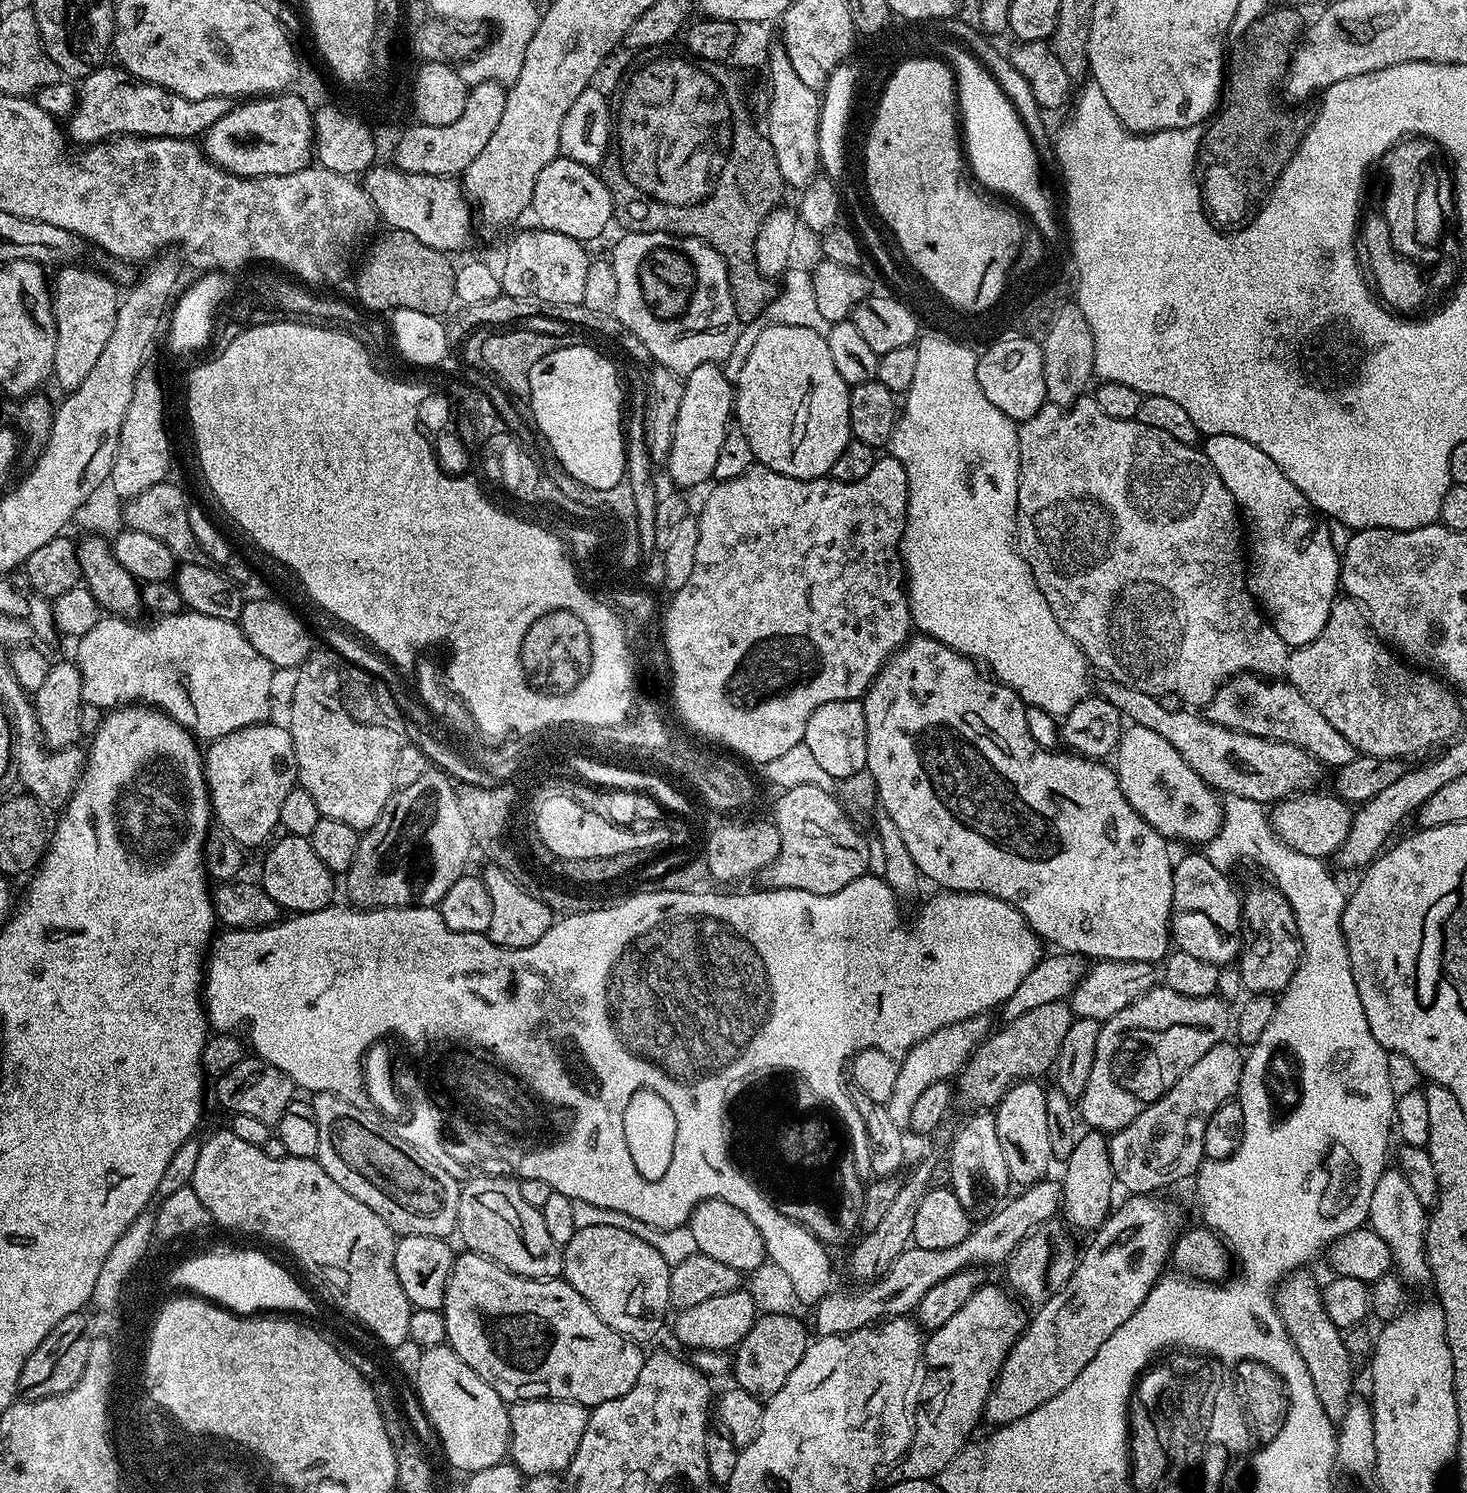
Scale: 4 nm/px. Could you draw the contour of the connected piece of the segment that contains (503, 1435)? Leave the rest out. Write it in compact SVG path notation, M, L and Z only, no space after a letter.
M447 1343L433 1348L425 1348L419 1353L420 1361L416 1364L416 1384L414 1391L419 1397L420 1404L425 1408L429 1421L439 1441L442 1455L453 1469L461 1468L464 1474L471 1474L478 1470L486 1470L486 1466L501 1463L509 1455L508 1435L510 1434L509 1405L496 1393L494 1386L490 1386Z

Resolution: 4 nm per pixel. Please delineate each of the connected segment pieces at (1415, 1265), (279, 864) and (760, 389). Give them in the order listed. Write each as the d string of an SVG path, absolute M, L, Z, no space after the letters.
M1385 1167L1384 1173L1378 1178L1374 1186L1374 1194L1370 1194L1370 1210L1367 1223L1390 1246L1392 1251L1392 1267L1405 1285L1427 1285L1432 1279L1432 1272L1428 1268L1428 1259L1424 1256L1424 1231L1428 1225L1429 1213L1426 1205L1418 1202L1414 1195L1414 1186L1400 1172L1399 1167Z
M281 835L281 840L264 856L264 869L258 877L264 892L274 898L281 910L292 914L313 912L329 907L333 903L332 895L336 892L334 874L329 870L322 858L314 854L314 846L307 836Z
M768 324L761 327L757 341L734 383L734 420L750 442L757 465L799 480L818 480L831 473L838 454L852 439L850 385L834 370L827 339L801 326Z

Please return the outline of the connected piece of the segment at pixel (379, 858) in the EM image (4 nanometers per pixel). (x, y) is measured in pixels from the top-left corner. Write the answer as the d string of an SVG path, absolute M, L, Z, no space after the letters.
M429 770L426 774L422 774L422 778L418 778L418 782L413 782L405 788L397 788L393 791L392 797L386 802L386 806L382 810L382 814L378 818L378 822L374 822L374 826L370 826L361 835L360 845L356 851L356 857L352 865L348 867L346 879L348 879L348 896L353 905L361 910L370 908L407 908L409 906L419 906L421 909L428 910L433 906L439 905L442 898L446 898L446 890L450 890L450 886L454 886L454 882L458 882L458 878L465 875L468 864L468 855L474 852L472 843L472 835L470 834L470 826L466 826L466 814L462 810L462 806L458 806L458 794L456 793L457 785L454 783L453 777L447 772L441 770Z

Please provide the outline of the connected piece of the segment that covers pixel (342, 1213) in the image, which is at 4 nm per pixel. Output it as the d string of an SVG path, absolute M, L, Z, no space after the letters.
M224 1130L201 1143L190 1187L194 1194L198 1194L198 1202L202 1202L209 1217L222 1227L236 1232L242 1228L265 1232L288 1244L310 1268L324 1273L343 1306L360 1316L361 1320L367 1320L369 1331L385 1349L400 1348L409 1343L413 1306L406 1298L406 1290L402 1290L402 1282L398 1282L398 1270L394 1270L398 1237L386 1222L382 1222L382 1218L378 1218L378 1214L374 1214L374 1210L370 1210L370 1206L362 1206L354 1194L346 1194L346 1190L342 1190L326 1170L322 1170L319 1160L290 1155L270 1158L263 1148L250 1146L250 1142L242 1142L238 1134Z

